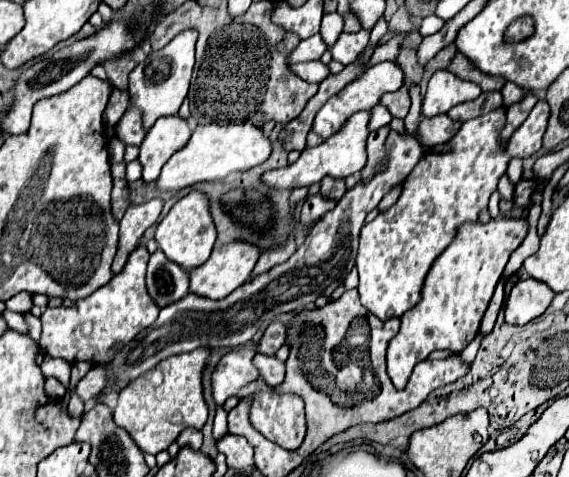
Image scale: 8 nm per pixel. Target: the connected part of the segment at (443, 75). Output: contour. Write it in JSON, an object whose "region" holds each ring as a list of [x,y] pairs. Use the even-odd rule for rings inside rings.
{"region":[[[437,70],[427,86],[427,94],[423,98],[423,116],[435,116],[449,112],[459,102],[473,100],[481,94],[479,84],[463,80],[449,70]]]}

